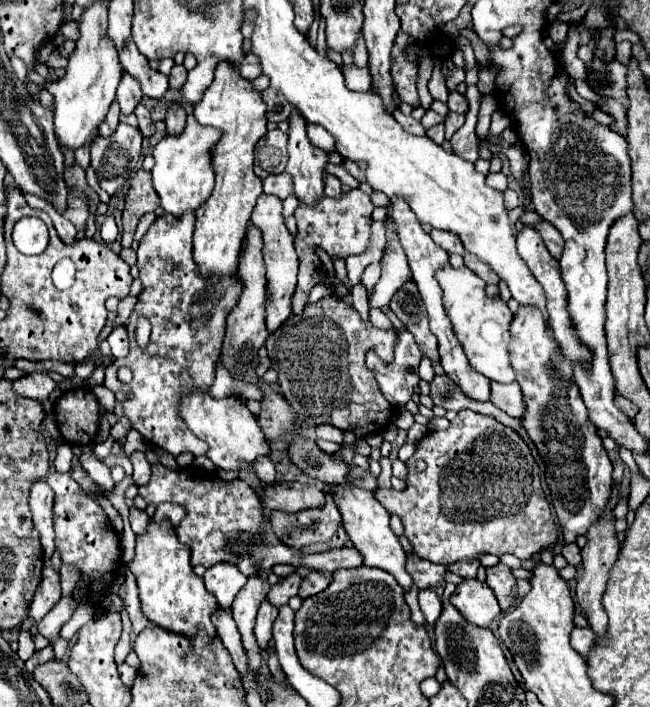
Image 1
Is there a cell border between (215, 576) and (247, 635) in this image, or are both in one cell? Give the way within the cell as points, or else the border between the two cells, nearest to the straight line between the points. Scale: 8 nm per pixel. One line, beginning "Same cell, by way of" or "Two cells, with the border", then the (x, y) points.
Two cells, with the border (230, 613), (234, 601), (237, 599), (238, 593), (246, 586), (247, 578)

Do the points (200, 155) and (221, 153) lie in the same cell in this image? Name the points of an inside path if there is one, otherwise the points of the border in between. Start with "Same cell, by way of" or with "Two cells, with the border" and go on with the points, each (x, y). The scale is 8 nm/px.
Two cells, with the border (193, 115), (200, 125), (215, 127), (220, 132), (219, 141), (210, 149), (215, 185), (210, 198), (202, 205), (201, 210), (194, 213)

